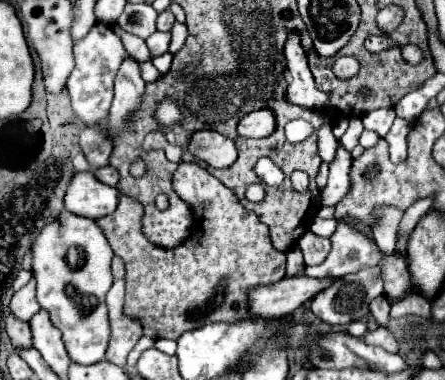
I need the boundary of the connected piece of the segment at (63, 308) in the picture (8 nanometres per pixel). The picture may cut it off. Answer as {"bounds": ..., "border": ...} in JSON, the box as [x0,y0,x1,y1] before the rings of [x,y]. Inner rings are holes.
{"bounds":[33,210,113,364],"border":[[[67,210],[61,216],[47,224],[35,238],[33,244],[33,276],[37,280],[37,302],[51,314],[53,324],[63,332],[63,344],[69,358],[77,364],[95,364],[105,358],[107,342],[109,342],[109,318],[105,306],[105,294],[111,288],[111,258],[113,250],[95,224],[95,220],[71,214]]]}

